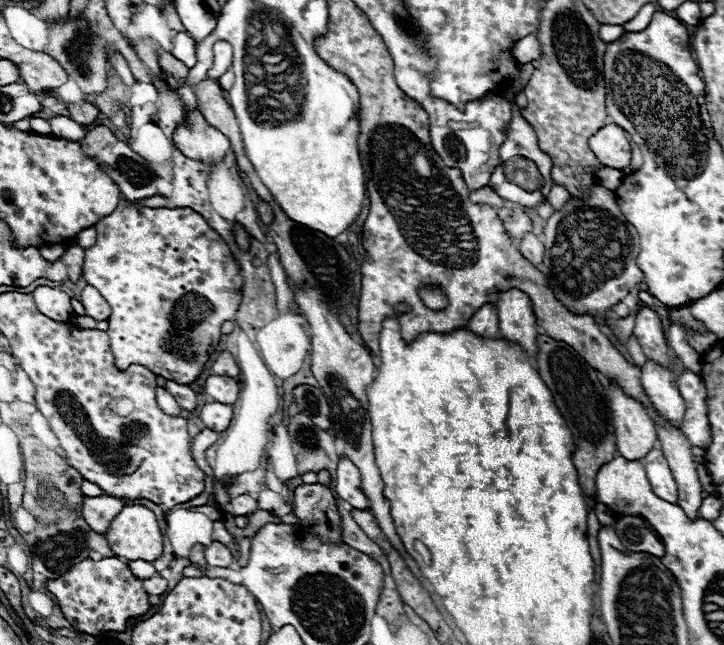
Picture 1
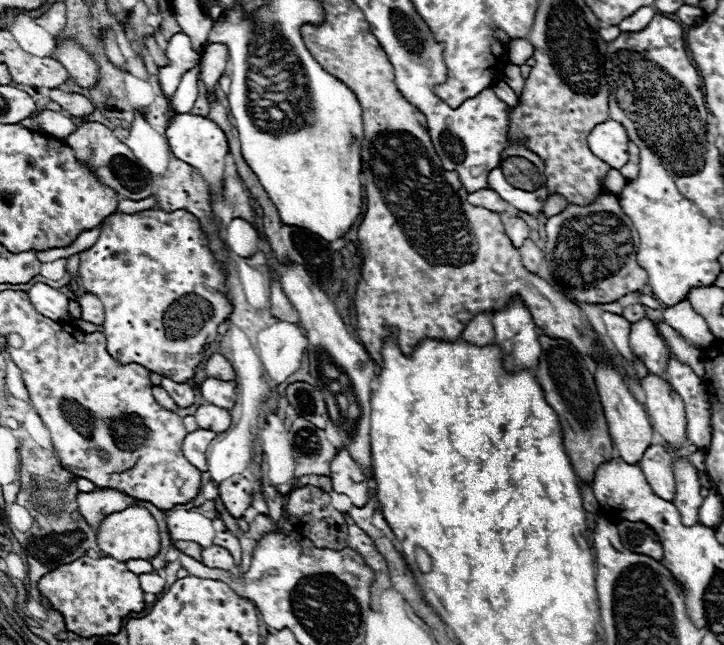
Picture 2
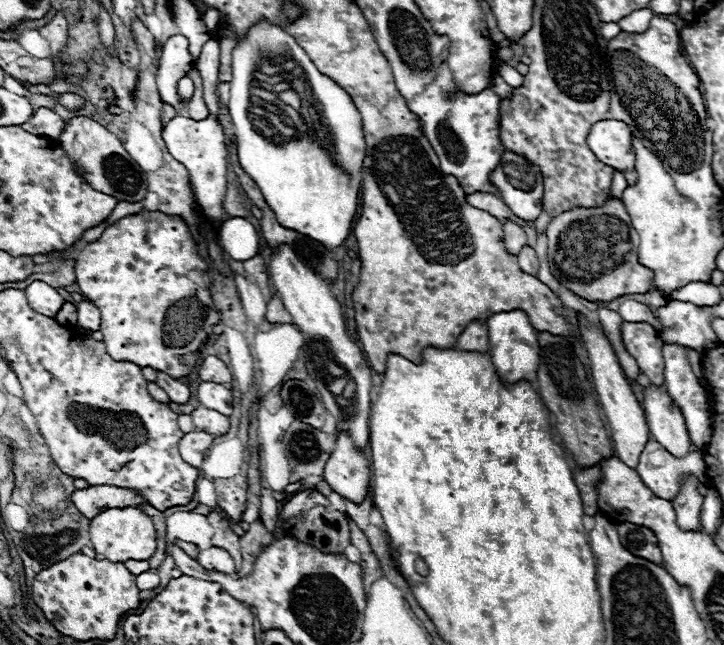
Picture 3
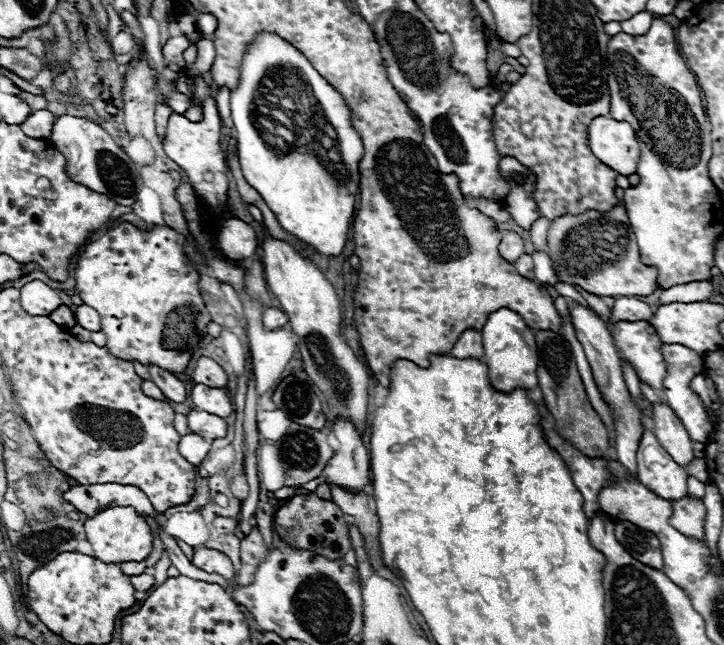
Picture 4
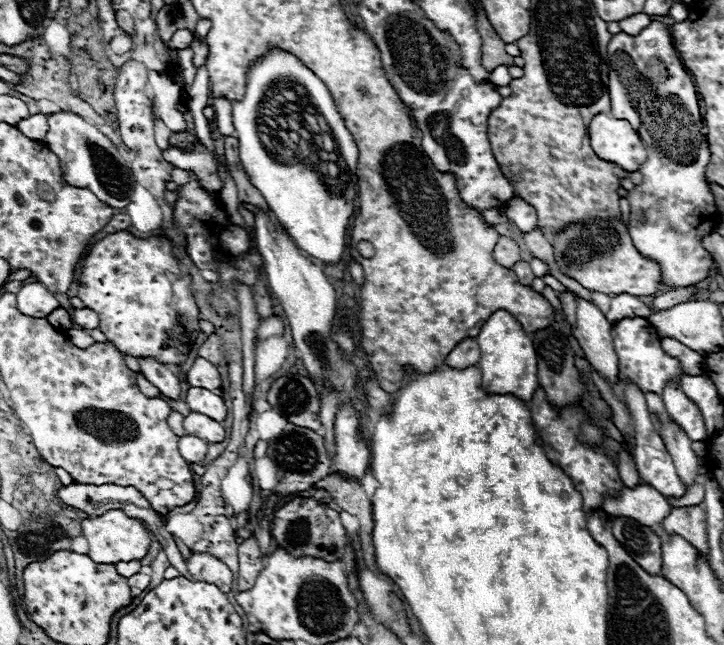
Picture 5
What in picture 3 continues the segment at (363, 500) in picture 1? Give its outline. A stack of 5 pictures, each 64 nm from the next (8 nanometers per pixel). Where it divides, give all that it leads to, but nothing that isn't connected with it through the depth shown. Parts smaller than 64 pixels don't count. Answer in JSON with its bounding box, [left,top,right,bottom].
[322,432,372,502]

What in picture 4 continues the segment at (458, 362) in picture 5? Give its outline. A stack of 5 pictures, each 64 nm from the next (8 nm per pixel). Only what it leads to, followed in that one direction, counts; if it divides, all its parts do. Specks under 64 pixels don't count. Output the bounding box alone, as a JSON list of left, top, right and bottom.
[450,330,484,358]

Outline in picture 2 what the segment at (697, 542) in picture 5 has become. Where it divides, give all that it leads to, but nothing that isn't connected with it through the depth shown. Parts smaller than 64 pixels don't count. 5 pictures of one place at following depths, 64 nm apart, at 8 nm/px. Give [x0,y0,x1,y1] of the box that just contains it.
[674,460,704,524]

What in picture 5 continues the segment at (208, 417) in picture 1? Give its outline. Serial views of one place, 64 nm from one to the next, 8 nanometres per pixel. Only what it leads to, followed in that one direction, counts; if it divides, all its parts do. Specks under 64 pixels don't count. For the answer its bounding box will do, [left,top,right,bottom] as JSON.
[184,412,226,442]

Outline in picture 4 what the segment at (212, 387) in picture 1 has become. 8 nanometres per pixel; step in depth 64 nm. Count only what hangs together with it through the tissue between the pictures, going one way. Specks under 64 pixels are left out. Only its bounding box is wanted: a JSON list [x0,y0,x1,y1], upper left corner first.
[188,384,232,418]

